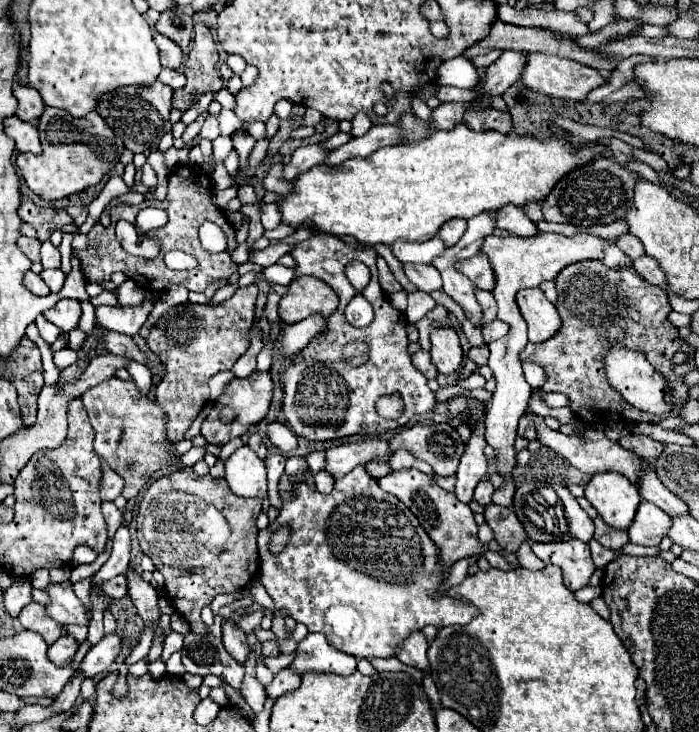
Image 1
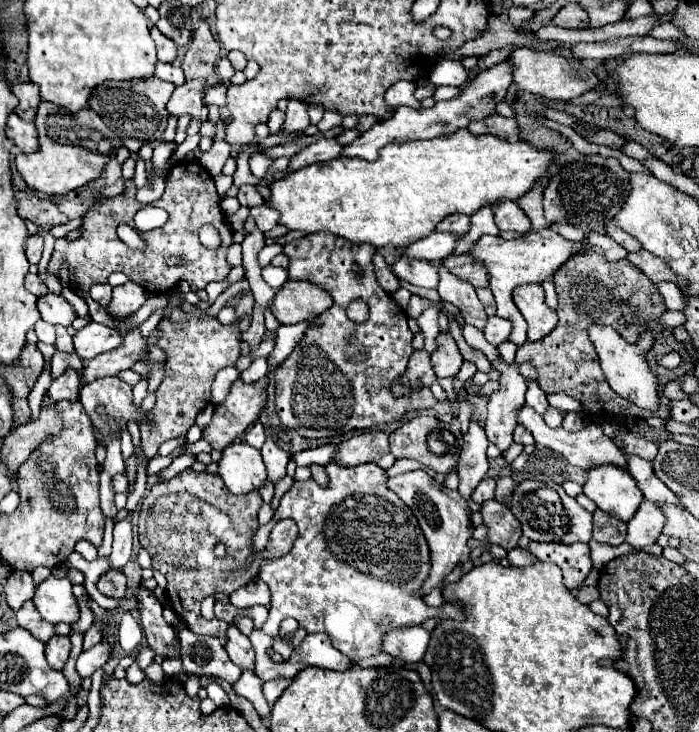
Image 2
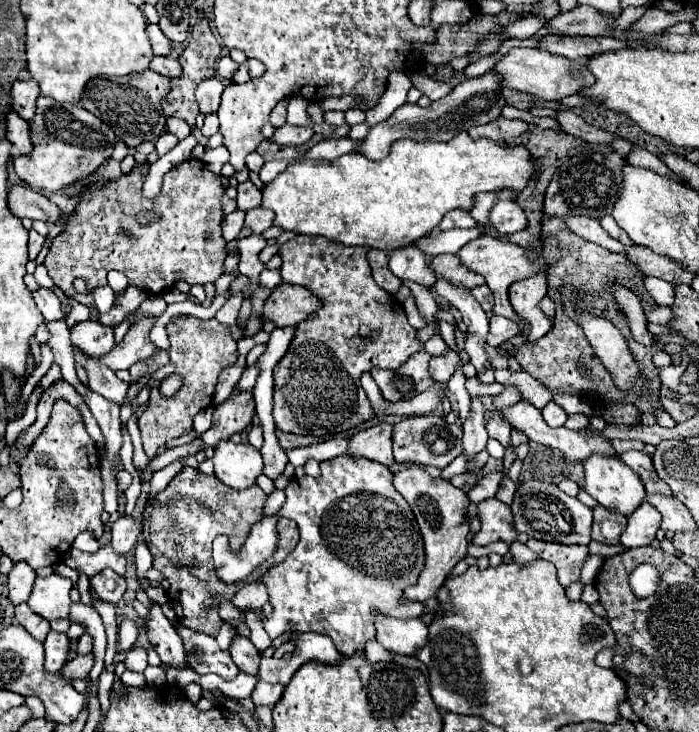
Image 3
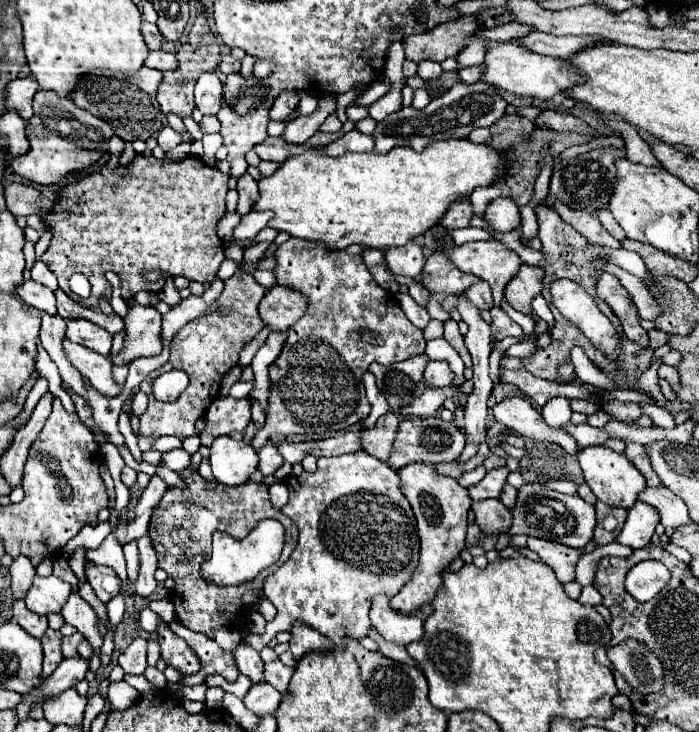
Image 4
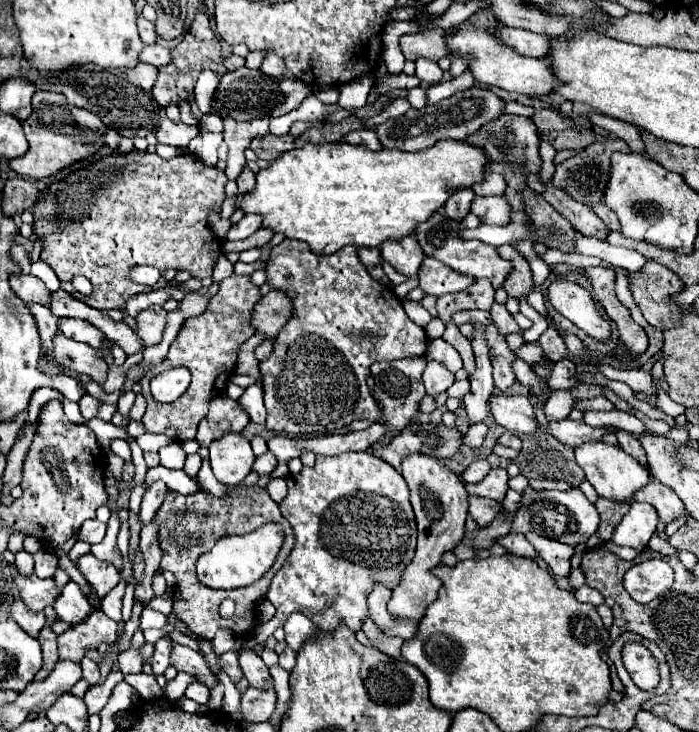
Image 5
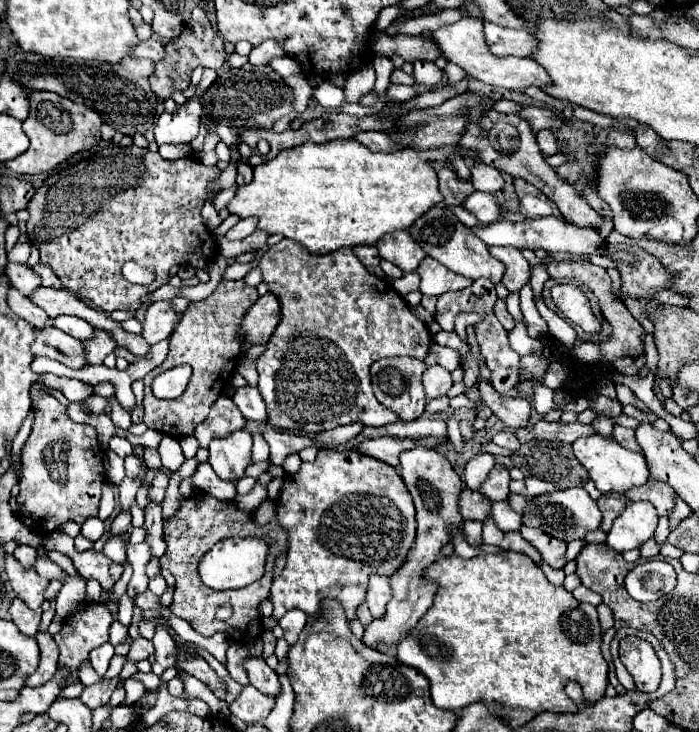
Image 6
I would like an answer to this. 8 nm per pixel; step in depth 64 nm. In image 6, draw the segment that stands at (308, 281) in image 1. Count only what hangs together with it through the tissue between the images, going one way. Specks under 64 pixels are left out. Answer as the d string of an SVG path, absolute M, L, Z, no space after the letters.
M272 292L260 296L258 302L246 312L242 320L242 330L246 332L244 342L266 344L272 338L280 322L280 316L282 316L280 300Z

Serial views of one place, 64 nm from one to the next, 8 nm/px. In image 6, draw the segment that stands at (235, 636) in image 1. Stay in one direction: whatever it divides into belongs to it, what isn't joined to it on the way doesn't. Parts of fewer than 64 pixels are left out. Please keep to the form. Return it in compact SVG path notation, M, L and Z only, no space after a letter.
M248 654L244 660L244 668L246 668L248 680L254 688L258 688L266 696L278 696L278 692L280 692L278 674L264 662L264 658L256 658L256 656Z

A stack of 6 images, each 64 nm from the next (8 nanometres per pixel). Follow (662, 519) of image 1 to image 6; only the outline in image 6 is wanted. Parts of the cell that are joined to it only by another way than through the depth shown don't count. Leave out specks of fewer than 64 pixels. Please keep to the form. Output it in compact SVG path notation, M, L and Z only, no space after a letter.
M630 502L626 510L614 520L606 544L616 552L640 548L654 536L658 524L656 508L648 502Z

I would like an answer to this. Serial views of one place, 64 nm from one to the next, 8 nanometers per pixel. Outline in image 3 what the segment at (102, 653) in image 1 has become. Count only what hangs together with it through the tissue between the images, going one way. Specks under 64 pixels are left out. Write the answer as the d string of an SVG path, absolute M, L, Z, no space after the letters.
M86 654L86 656L76 656L72 662L66 662L64 668L60 670L60 674L66 680L74 680L74 678L86 678L90 674L94 666L94 654Z

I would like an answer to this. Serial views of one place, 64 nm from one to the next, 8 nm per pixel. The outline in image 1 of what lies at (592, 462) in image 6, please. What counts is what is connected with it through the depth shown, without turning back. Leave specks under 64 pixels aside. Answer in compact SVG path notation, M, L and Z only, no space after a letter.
M618 472L596 474L586 484L584 496L610 528L624 532L630 528L642 500L638 488Z

